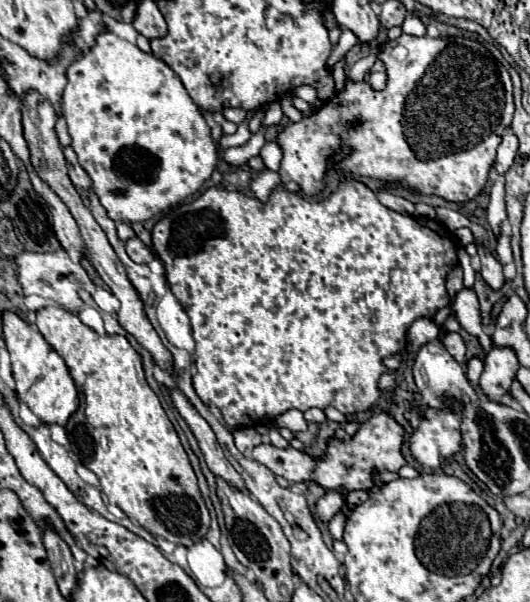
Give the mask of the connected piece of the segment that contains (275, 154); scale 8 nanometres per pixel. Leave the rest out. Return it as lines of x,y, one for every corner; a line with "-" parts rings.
267,141
267,143
263,145
259,157
263,159
263,163
265,163
269,169
277,171
279,165
281,165
281,159
283,159
283,151
281,151
281,147
279,147
277,141

